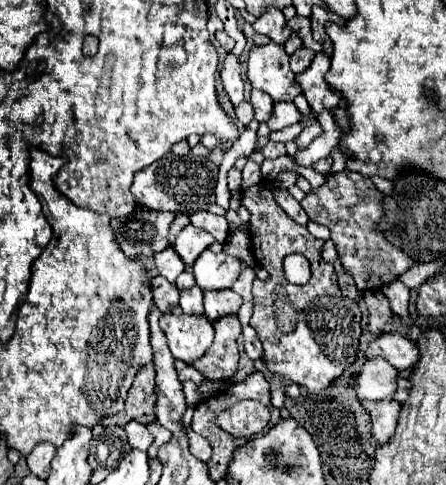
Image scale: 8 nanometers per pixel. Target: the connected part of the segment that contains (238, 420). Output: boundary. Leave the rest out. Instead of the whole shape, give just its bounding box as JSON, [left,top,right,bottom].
[216,401,270,437]

